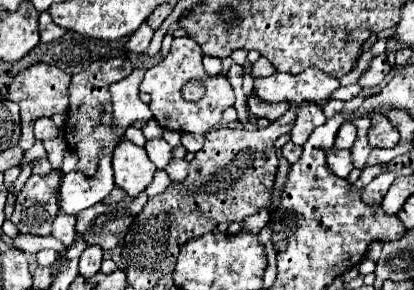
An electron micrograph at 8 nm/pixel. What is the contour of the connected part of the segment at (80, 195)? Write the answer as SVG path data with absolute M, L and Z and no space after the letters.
M104 148L94 176L86 176L80 170L72 170L64 176L60 184L60 210L64 214L78 214L102 202L112 188L112 152Z

